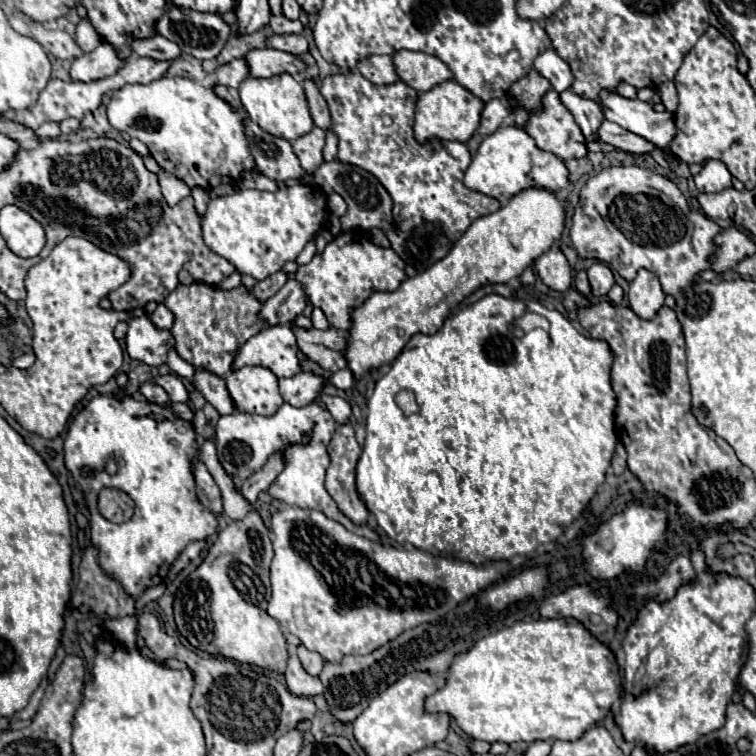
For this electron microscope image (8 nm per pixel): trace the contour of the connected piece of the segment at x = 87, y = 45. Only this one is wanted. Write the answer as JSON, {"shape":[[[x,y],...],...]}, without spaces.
{"shape":[[[82,19],[76,27],[76,43],[80,45],[80,49],[84,53],[90,53],[98,47],[98,33],[94,31],[94,27],[90,25],[90,21]]]}

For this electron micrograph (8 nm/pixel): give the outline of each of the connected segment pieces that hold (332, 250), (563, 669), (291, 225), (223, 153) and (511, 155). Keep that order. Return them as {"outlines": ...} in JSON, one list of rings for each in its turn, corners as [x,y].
{"outlines":[[[[352,231],[340,233],[332,243],[326,245],[324,253],[316,253],[306,265],[296,271],[296,281],[302,285],[306,297],[314,307],[320,307],[338,331],[350,327],[350,311],[362,305],[376,291],[396,291],[406,279],[404,261],[392,251],[374,245],[368,237],[356,235]]],[[[536,619],[516,621],[496,633],[478,639],[468,651],[454,657],[446,685],[424,703],[426,713],[448,713],[456,725],[478,741],[538,741],[538,739],[578,739],[590,725],[596,725],[610,711],[620,691],[618,665],[612,651],[594,641],[574,619]]],[[[306,183],[288,185],[276,193],[240,189],[208,203],[208,211],[202,219],[202,233],[206,245],[220,257],[228,259],[238,273],[260,281],[280,271],[286,261],[294,261],[314,233],[324,225],[326,217],[324,193],[318,193]]],[[[162,77],[148,85],[124,85],[110,99],[108,119],[118,131],[126,131],[130,137],[140,139],[150,149],[150,155],[158,161],[158,165],[184,181],[190,189],[202,187],[210,191],[218,185],[240,181],[244,171],[256,171],[256,163],[246,139],[242,113],[232,109],[212,89],[206,89],[192,79]]],[[[502,125],[482,141],[478,153],[474,155],[466,171],[464,185],[474,191],[486,193],[506,205],[510,197],[528,187],[562,191],[568,185],[568,169],[564,161],[558,159],[554,153],[538,149],[534,139],[524,129],[514,125]]]]}

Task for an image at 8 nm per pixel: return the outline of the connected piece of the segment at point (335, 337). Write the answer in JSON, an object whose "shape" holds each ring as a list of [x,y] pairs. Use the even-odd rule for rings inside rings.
{"shape":[[[290,325],[290,329],[296,335],[300,351],[316,361],[324,371],[334,373],[338,369],[346,367],[346,361],[342,357],[342,349],[346,345],[346,337],[338,331],[320,331],[320,329],[300,329],[296,325]]]}

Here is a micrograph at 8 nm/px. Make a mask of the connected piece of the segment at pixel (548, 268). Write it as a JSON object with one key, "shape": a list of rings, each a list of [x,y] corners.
{"shape":[[[556,245],[534,261],[534,271],[550,289],[568,291],[572,285],[572,267]]]}

